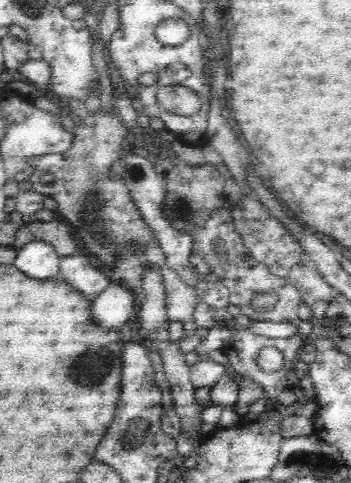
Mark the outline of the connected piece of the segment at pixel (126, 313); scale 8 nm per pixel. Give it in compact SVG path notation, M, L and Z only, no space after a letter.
M111 284L92 302L92 316L98 326L121 330L129 321L136 321L134 296L124 287Z

